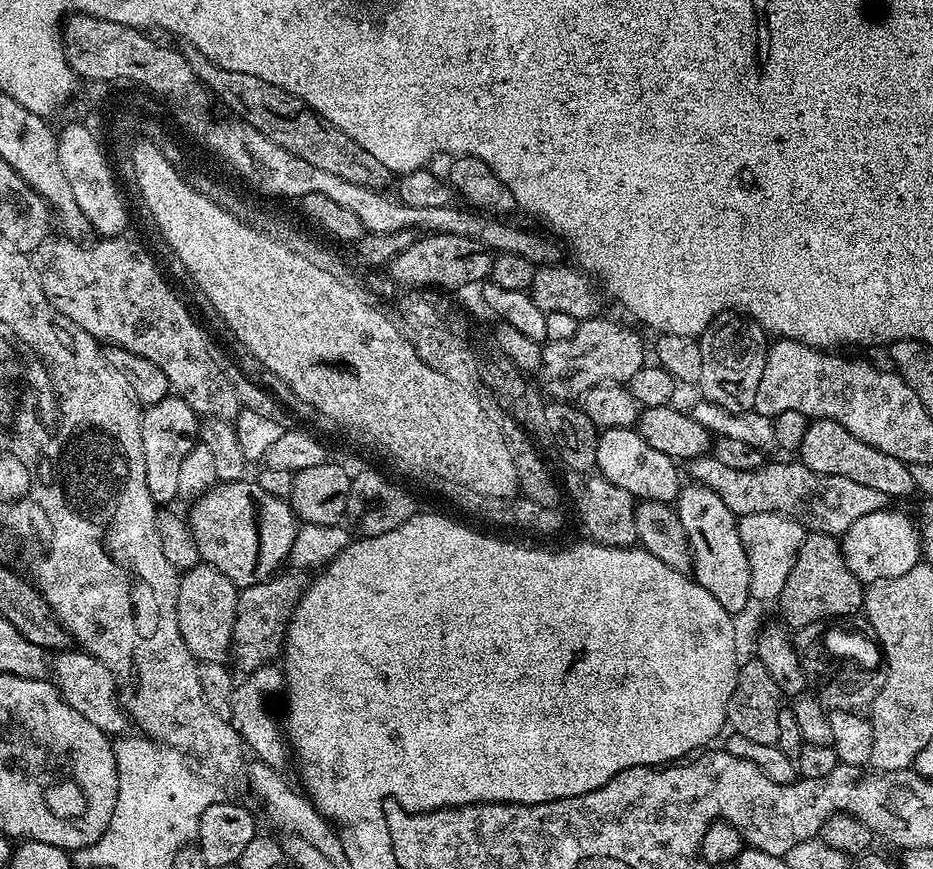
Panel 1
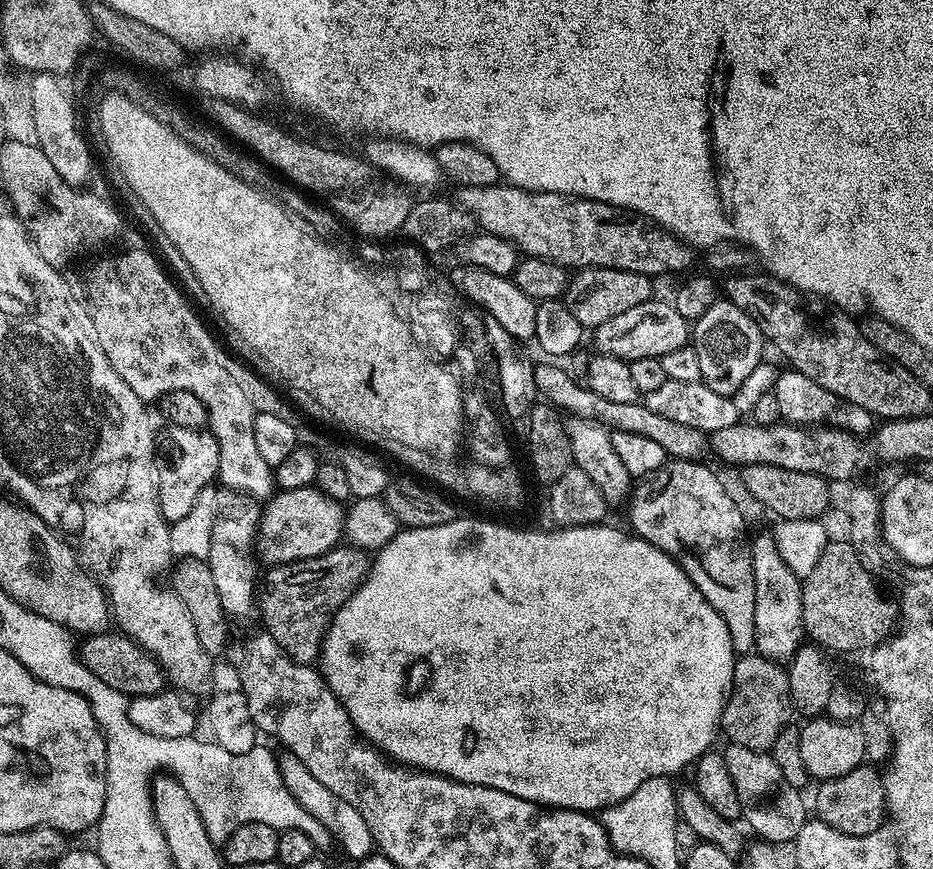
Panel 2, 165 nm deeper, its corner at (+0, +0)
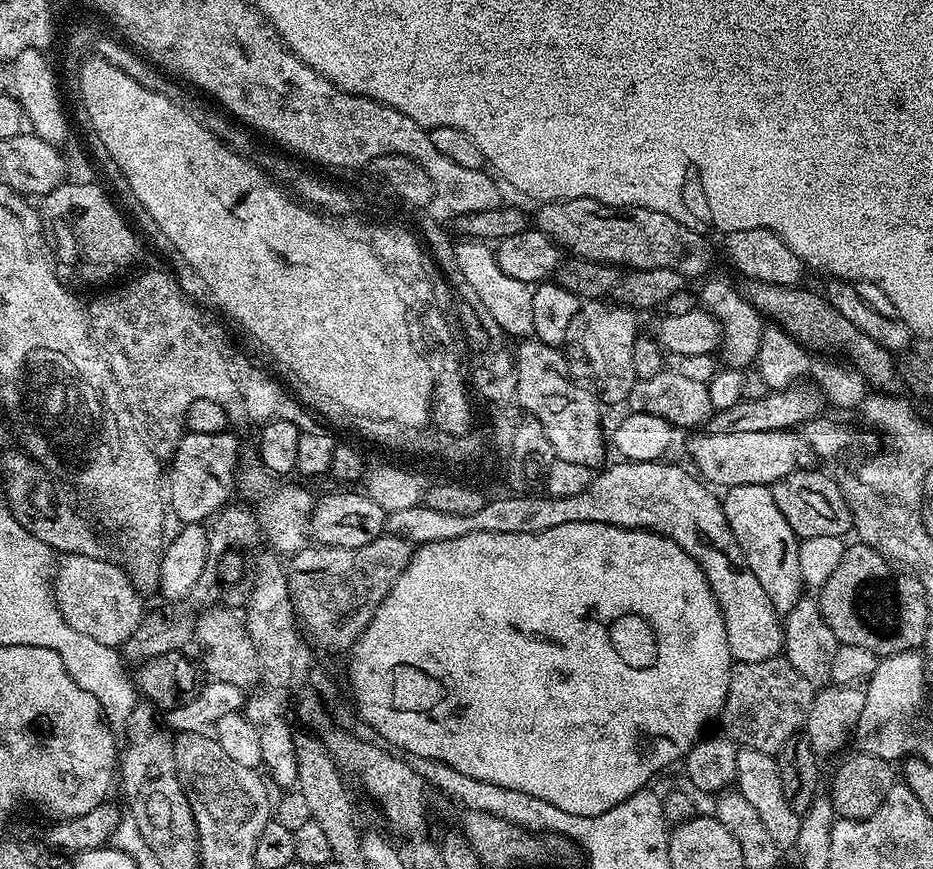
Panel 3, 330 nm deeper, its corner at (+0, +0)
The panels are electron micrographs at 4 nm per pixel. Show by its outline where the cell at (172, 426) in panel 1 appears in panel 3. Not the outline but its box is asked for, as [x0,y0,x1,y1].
[166,431,240,525]

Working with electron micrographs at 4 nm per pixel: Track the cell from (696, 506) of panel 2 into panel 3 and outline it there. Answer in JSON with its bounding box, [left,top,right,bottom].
[386,460,784,664]

